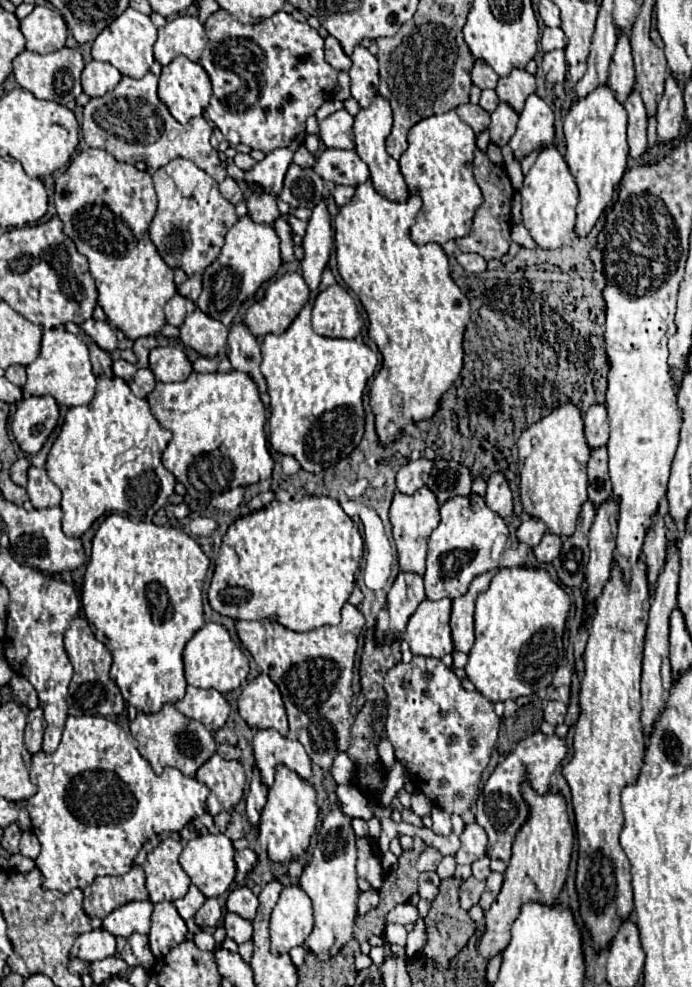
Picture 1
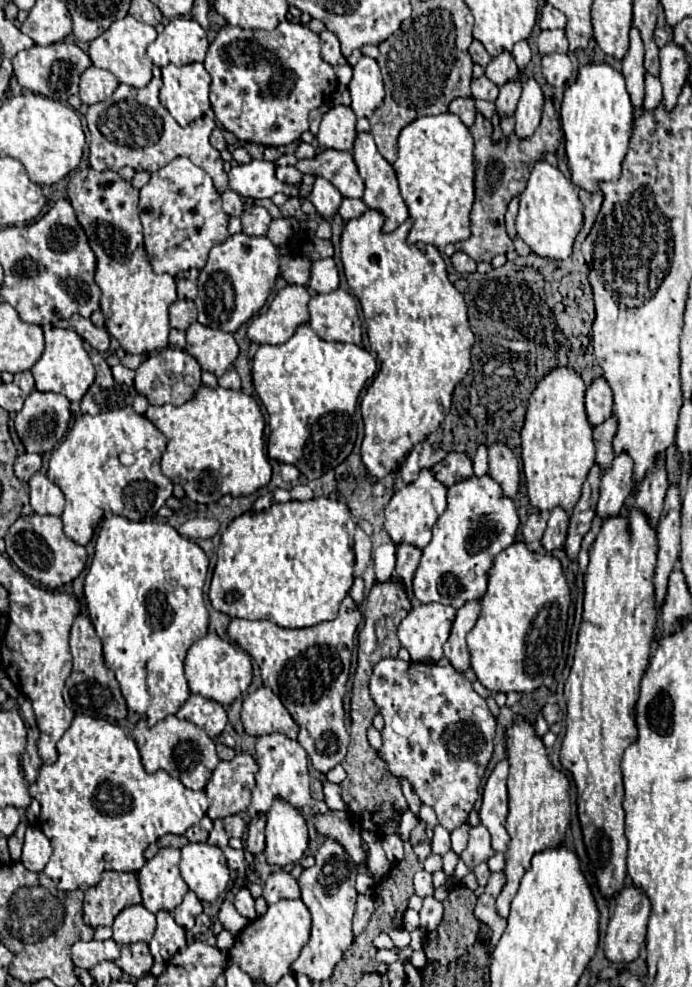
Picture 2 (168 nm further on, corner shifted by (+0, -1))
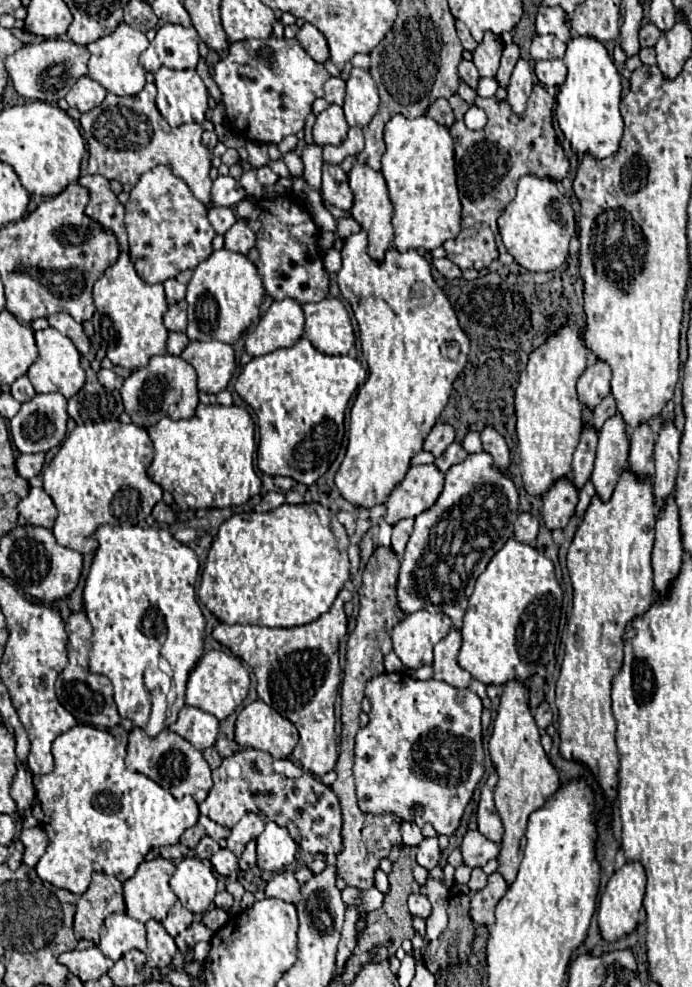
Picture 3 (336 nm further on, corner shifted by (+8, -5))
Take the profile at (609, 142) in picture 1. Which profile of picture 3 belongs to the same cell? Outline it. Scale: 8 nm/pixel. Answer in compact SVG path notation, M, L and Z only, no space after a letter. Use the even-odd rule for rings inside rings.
M574 36L568 42L564 64L568 66L568 76L556 96L554 112L564 138L578 158L586 154L596 160L614 156L620 146L624 122L620 116L620 76L608 50L590 36Z

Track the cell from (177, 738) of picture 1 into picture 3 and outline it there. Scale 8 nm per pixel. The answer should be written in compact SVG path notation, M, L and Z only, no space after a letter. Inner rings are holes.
M132 728L132 732L128 736L126 768L146 774L154 782L158 782L162 788L170 790L174 798L182 798L182 796L190 794L196 798L196 802L202 802L208 796L208 790L212 786L210 766L204 760L202 752L168 728L164 728L154 738L148 736L140 728Z

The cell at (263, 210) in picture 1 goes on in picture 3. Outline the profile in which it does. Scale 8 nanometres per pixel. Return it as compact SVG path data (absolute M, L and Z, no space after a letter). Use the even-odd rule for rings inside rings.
M240 218L240 220L224 234L224 240L226 240L226 244L224 244L226 248L248 254L248 250L256 244L256 234L254 234L252 228L248 226L248 222Z

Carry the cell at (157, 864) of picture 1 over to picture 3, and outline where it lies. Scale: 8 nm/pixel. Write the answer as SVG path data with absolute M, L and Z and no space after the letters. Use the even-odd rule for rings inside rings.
M154 858L142 862L138 872L124 882L126 914L140 920L164 920L168 910L178 900L170 888L170 876L174 874L174 862L166 858Z

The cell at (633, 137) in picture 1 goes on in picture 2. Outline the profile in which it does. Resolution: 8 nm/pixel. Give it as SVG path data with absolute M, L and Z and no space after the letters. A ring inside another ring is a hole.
M636 26L630 28L630 46L626 56L622 58L622 74L626 78L626 88L632 98L636 110L642 110L644 100L644 44L640 38L640 30Z

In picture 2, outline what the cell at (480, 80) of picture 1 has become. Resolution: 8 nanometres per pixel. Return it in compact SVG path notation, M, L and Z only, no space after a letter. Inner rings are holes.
M474 40L472 44L470 44L470 56L472 56L472 60L476 62L476 64L480 64L480 66L486 66L492 58L490 58L490 54L486 54L486 48L478 42L478 40Z

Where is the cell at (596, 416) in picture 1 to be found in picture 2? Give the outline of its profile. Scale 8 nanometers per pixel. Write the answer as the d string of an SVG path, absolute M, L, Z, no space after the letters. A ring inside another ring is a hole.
M604 376L594 378L586 388L586 414L592 426L602 424L612 414L612 390Z

